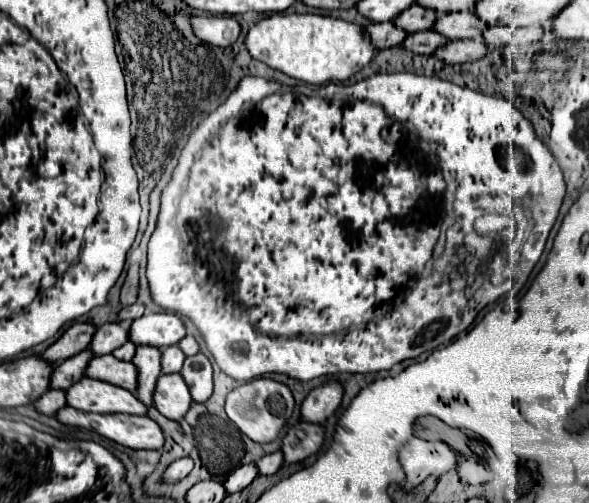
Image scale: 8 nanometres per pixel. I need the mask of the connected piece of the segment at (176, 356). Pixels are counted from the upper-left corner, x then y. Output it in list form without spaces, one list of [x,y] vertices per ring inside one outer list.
[[[179,344],[169,346],[167,350],[163,350],[163,372],[171,374],[171,372],[179,372],[179,368],[183,366],[185,360],[185,352],[179,348]]]

